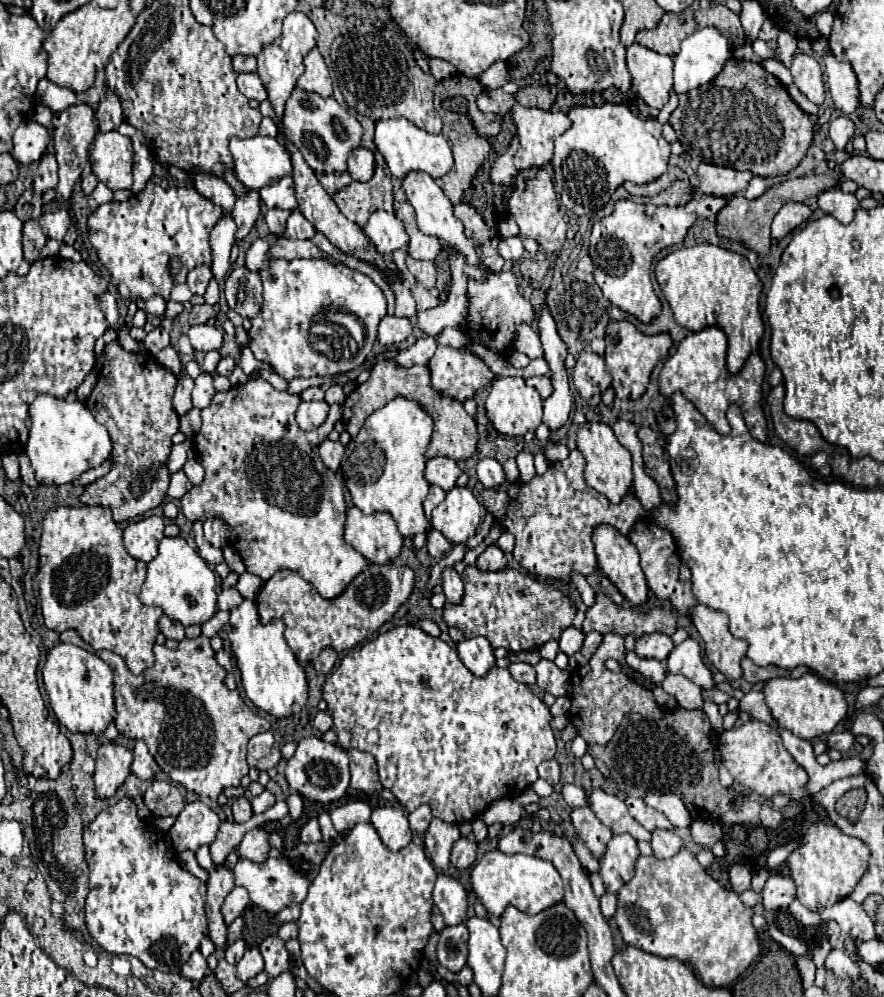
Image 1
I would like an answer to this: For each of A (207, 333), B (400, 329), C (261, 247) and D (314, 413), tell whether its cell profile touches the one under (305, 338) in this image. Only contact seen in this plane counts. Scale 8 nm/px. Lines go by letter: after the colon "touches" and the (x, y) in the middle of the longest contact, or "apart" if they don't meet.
A: apart
B: touches (378, 326)
C: touches (267, 267)
D: apart

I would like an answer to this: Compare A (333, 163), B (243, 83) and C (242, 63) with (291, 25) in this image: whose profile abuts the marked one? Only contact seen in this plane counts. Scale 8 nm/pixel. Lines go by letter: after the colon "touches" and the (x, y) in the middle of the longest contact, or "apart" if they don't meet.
A: touches (285, 103)
B: touches (263, 84)
C: touches (256, 64)

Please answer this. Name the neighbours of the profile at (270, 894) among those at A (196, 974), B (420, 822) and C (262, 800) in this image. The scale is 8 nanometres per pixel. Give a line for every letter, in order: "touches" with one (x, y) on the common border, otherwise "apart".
A: apart
B: apart
C: apart

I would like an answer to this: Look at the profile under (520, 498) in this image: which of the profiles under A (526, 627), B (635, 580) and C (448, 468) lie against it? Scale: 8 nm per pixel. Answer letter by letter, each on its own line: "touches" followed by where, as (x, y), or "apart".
A: touches (538, 576)
B: touches (592, 540)
C: apart

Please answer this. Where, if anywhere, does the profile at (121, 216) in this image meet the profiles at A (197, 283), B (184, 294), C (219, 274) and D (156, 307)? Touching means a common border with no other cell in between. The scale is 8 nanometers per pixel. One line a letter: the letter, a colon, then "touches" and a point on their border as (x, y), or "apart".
A: touches (194, 267)
B: touches (174, 285)
C: touches (209, 237)
D: touches (156, 295)

